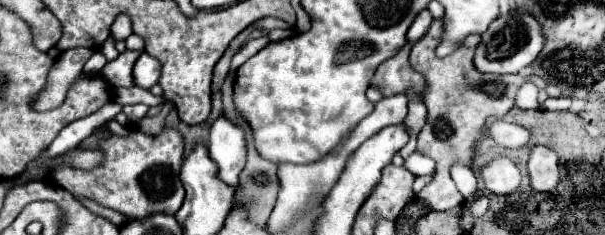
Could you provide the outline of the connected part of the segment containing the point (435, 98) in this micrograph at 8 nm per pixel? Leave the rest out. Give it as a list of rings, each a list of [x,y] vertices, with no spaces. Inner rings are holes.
[[[435,19],[429,31],[425,33],[425,37],[421,37],[411,49],[413,69],[423,73],[427,79],[427,91],[423,103],[429,111],[427,123],[417,135],[417,149],[437,161],[445,161],[445,165],[449,165],[449,161],[461,161],[463,165],[471,167],[477,153],[477,143],[483,135],[487,121],[491,117],[505,117],[511,111],[515,91],[525,81],[533,81],[539,89],[545,89],[547,83],[535,75],[521,77],[521,75],[479,73],[473,65],[475,49],[467,49],[463,45],[449,57],[439,59],[435,55],[435,47],[441,41],[441,33],[443,33],[443,21]],[[487,91],[495,91],[495,93],[487,93]]]

